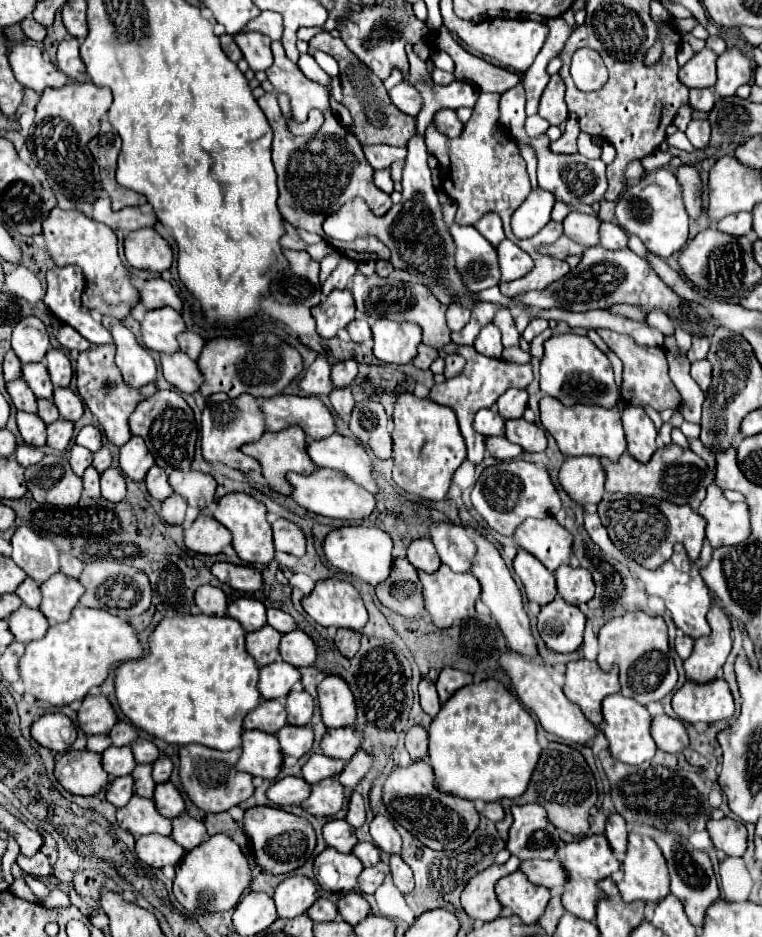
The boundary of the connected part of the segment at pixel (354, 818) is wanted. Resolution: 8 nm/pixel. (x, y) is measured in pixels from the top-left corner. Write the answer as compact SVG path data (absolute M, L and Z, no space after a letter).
M353 791L351 795L351 803L349 803L349 813L347 813L347 823L351 827L361 827L365 823L365 803L363 803L363 797Z

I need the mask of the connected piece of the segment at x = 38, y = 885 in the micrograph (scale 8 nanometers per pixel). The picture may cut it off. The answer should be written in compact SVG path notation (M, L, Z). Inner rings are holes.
M23 872L22 875L25 883L29 885L29 889L31 889L37 897L47 897L47 895L49 895L49 889L47 889L39 879L35 879L35 877L31 877L31 875L27 875L25 872Z

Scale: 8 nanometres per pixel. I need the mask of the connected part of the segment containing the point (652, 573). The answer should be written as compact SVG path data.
M681 543L675 545L671 559L667 559L663 565L657 569L645 569L639 567L639 579L645 583L645 591L649 595L659 595L665 601L665 607L671 611L675 625L689 637L699 639L701 635L709 635L709 623L705 619L709 607L711 607L711 597L709 589L705 587L697 565L687 557L687 551Z

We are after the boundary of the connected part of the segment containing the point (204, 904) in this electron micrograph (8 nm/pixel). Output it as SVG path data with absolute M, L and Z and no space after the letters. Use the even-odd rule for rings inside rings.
M213 835L199 847L185 853L177 865L173 893L189 913L197 913L199 909L203 909L203 913L223 913L239 903L243 891L251 885L251 881L251 865L241 847L227 835Z

